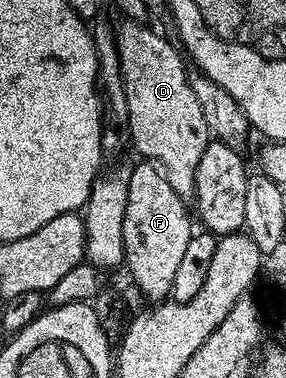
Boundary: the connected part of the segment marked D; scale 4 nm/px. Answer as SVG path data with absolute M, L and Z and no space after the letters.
M124 19L122 23L123 25L115 32L115 46L119 51L119 65L127 99L127 131L130 147L135 147L143 155L140 157L144 161L158 167L169 182L169 186L173 186L175 193L184 202L194 201L197 196L195 167L197 162L201 162L201 154L205 154L209 133L205 114L201 114L201 102L197 102L197 94L193 94L188 69L183 69L184 53L174 43L171 45L161 33L146 28L148 26L146 23L131 19Z

